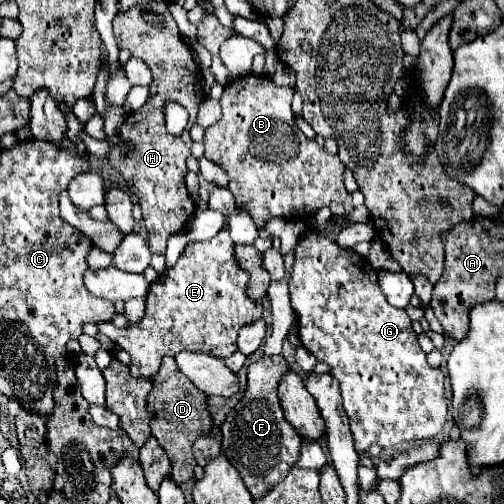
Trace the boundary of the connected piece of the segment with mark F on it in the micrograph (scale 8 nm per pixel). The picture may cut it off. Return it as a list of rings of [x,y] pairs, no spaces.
[[[263,356],[257,362],[251,362],[247,366],[247,388],[243,392],[243,398],[221,424],[223,452],[229,462],[241,472],[247,490],[255,498],[265,496],[269,488],[279,484],[299,458],[303,438],[285,420],[277,396],[277,386],[285,372],[289,372],[289,366],[283,356]]]

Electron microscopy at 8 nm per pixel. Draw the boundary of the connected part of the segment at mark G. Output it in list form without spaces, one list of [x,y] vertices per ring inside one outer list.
[[[317,230],[303,234],[293,246],[293,254],[295,262],[289,280],[289,292],[297,318],[297,334],[301,344],[319,362],[329,364],[331,374],[339,380],[343,408],[351,420],[355,450],[365,454],[373,442],[377,442],[381,448],[393,448],[437,436],[443,430],[447,416],[443,386],[445,374],[441,368],[427,364],[427,354],[417,344],[417,334],[411,328],[411,318],[407,312],[391,306],[385,300],[377,284],[377,270],[373,270],[373,266],[357,252],[337,246]]]

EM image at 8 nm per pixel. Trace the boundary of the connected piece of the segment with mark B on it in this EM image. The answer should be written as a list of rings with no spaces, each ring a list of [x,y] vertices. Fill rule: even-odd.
[[[241,76],[225,86],[221,96],[223,118],[205,130],[205,158],[213,160],[227,172],[229,190],[237,204],[249,210],[257,228],[263,228],[263,224],[271,218],[299,218],[303,214],[313,214],[331,202],[345,202],[347,198],[347,190],[343,186],[345,164],[339,156],[329,154],[323,146],[311,142],[299,128],[295,128],[291,98],[293,88],[277,86],[267,76]]]

